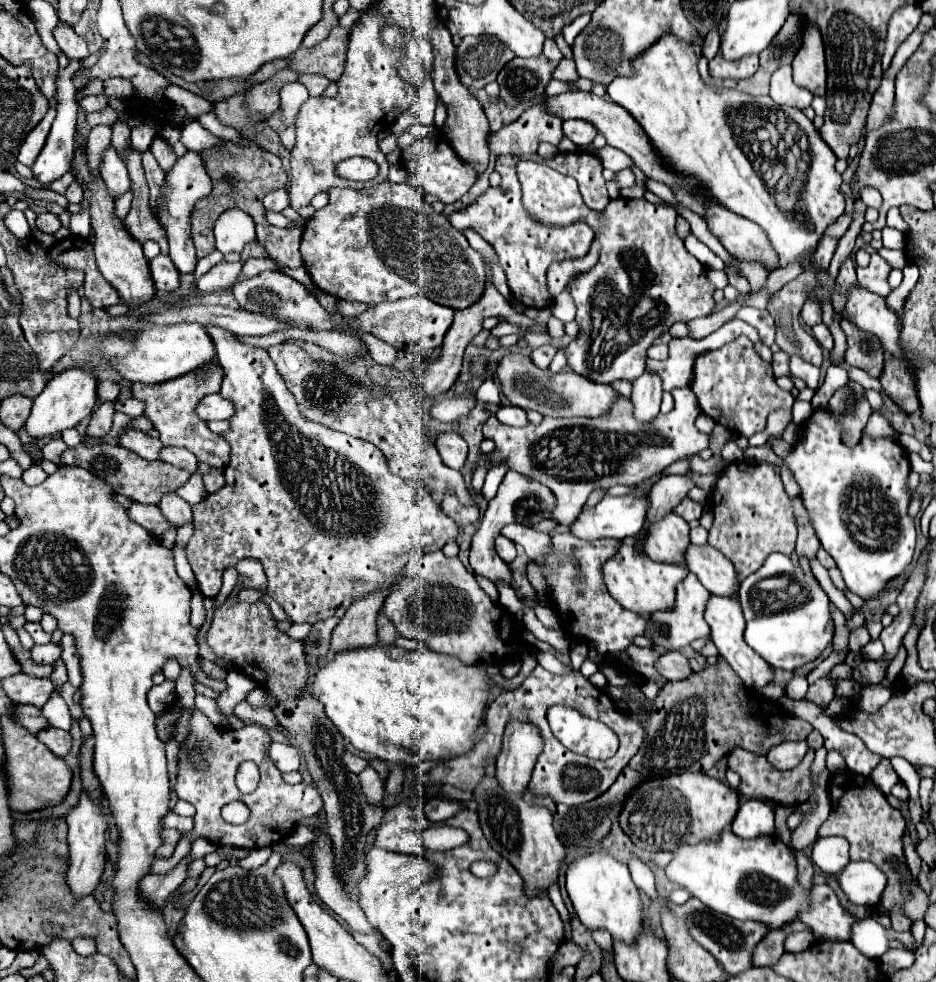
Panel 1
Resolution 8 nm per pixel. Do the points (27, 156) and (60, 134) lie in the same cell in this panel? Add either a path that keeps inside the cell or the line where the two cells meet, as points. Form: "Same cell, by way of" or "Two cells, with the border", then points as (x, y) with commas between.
Two cells, with the border (31, 167), (44, 149), (56, 117), (55, 107)

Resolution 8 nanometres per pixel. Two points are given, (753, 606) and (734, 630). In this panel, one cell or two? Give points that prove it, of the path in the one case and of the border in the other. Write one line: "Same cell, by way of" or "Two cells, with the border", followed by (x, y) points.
Two cells, with the border (742, 608), (744, 618), (746, 619), (744, 638), (748, 646), (751, 646), (752, 650), (755, 650), (773, 669)

